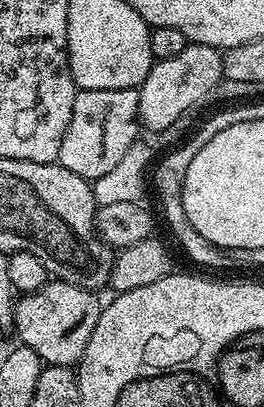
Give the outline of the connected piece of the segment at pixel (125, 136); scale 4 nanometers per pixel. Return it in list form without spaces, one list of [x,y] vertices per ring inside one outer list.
[[[78,89],[72,103],[72,119],[60,143],[57,164],[92,183],[100,179],[100,175],[108,175],[108,171],[112,171],[112,167],[116,167],[116,163],[124,159],[128,147],[139,140],[138,129],[140,130],[137,89]]]

